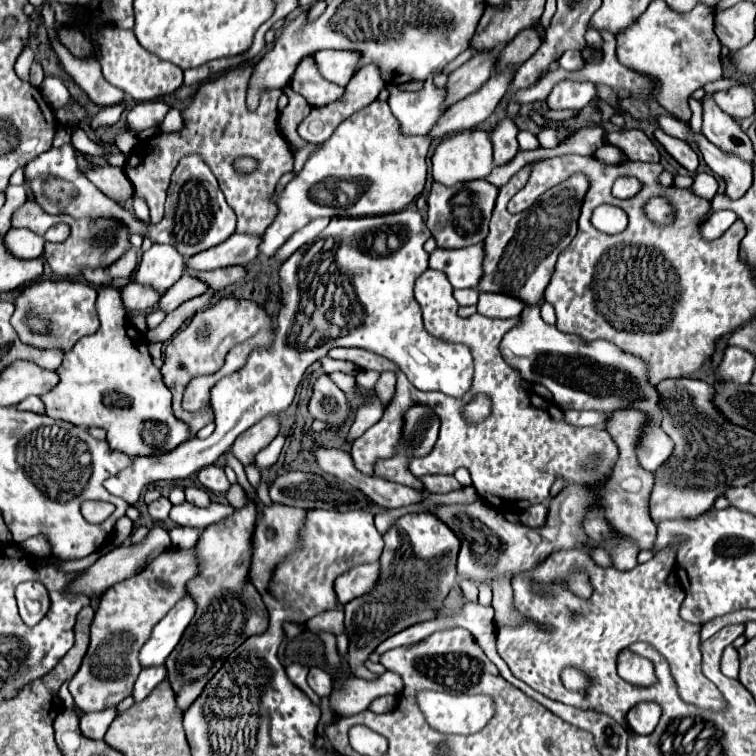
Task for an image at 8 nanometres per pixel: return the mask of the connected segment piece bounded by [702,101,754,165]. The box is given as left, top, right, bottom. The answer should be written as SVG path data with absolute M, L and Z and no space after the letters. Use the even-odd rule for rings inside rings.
M704 101L702 109L704 109L702 133L706 135L706 139L720 147L722 151L728 151L730 155L740 155L740 159L752 165L754 161L752 141L740 129L740 125L730 115L720 111L712 101Z

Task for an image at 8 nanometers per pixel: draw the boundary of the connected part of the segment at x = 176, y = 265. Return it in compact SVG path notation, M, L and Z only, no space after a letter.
M152 245L144 251L136 269L136 281L152 285L156 291L166 293L184 273L184 257L172 245Z

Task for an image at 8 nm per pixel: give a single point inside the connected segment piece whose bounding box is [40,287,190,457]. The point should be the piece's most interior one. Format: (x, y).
(106, 380)

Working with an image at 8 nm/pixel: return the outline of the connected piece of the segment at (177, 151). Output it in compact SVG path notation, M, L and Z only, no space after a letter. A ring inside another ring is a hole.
M254 65L236 67L238 71L226 71L216 79L200 85L190 105L182 111L184 127L176 133L156 133L156 137L144 139L136 145L136 151L128 155L124 171L136 191L146 199L150 207L152 223L160 223L164 217L164 199L170 185L170 177L186 155L206 155L206 163L216 175L228 205L238 217L238 233L264 233L278 213L272 201L278 179L292 171L294 153L290 143L278 131L278 97L282 89L266 89L260 95L256 111L248 111L246 95L248 83L254 73ZM238 157L252 157L258 167L252 173L240 173L234 167Z

